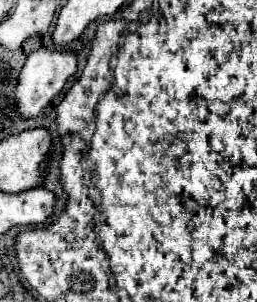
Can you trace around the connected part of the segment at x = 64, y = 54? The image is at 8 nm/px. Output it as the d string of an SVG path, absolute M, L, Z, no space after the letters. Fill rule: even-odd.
M38 49L32 51L18 75L16 83L16 115L20 119L34 119L66 85L66 81L76 73L76 55L72 51L60 49Z

